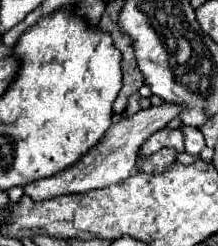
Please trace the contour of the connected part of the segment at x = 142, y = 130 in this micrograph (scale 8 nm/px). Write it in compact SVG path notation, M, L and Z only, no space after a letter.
M163 104L163 106L149 106L131 118L121 118L117 124L111 124L107 134L99 140L99 144L95 144L83 156L81 162L77 162L75 166L71 166L55 176L29 182L25 186L25 194L33 200L49 200L49 198L55 198L61 194L75 194L75 192L105 188L109 184L117 184L117 182L129 178L135 168L135 158L139 154L139 146L149 138L149 134L167 126L167 122L175 116L177 116L177 110L173 110L173 106Z

